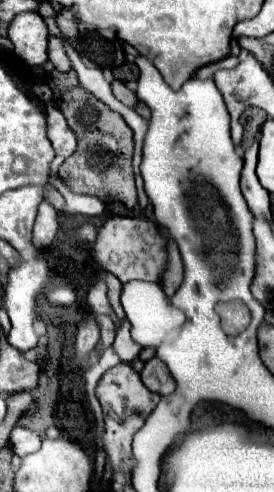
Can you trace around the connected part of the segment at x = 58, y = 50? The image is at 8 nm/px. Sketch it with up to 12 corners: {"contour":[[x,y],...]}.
{"contour":[[50,36],[48,62],[58,72],[70,70],[62,40]]}

